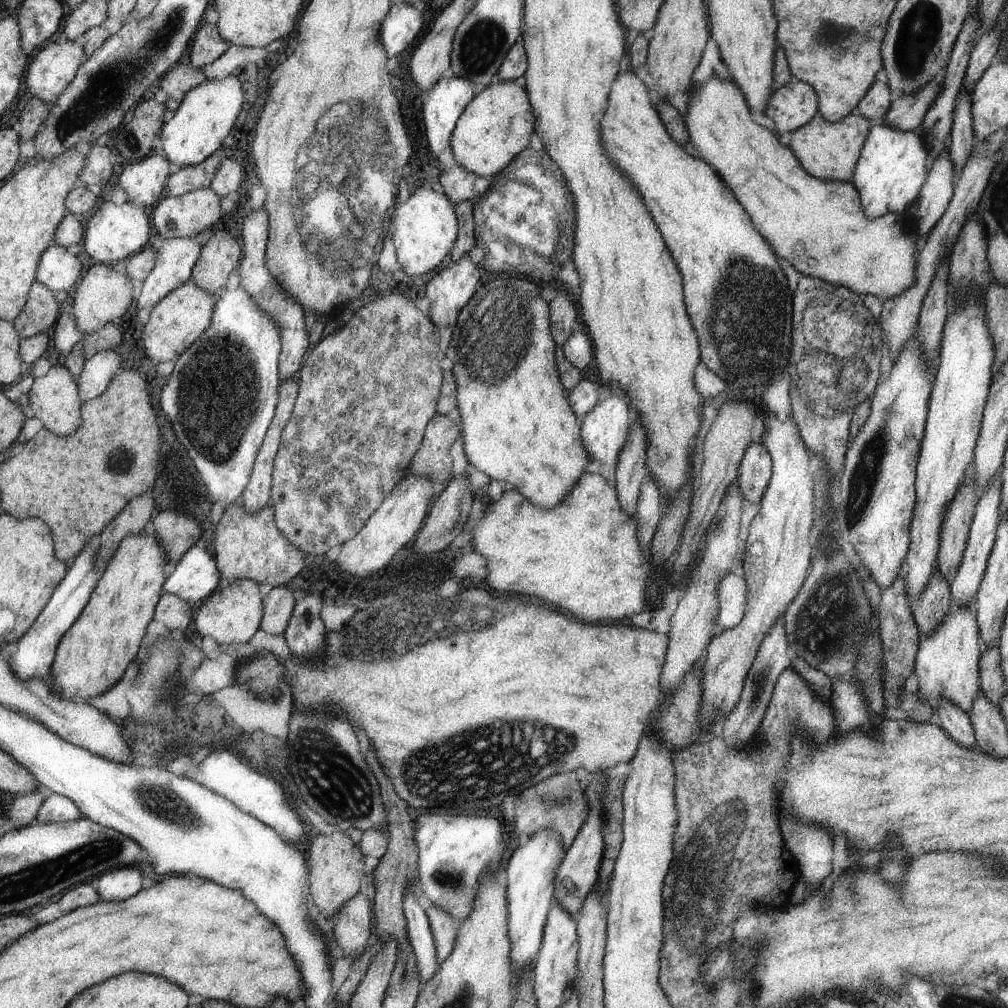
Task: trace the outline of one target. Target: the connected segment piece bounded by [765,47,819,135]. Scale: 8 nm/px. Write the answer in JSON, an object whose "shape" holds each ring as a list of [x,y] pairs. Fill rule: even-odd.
{"shape":[[[786,50],[776,51],[774,92],[767,102],[765,114],[774,122],[777,135],[792,132],[810,123],[819,111],[818,93],[812,85],[791,75]]]}

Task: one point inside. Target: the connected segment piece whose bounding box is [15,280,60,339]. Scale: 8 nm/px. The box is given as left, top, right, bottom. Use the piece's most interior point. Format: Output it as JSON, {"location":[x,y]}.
{"location":[41,312]}

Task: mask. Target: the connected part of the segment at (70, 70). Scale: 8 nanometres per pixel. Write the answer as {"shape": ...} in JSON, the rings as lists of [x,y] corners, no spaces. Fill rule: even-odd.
{"shape":[[[107,25],[92,27],[87,30],[78,40],[67,40],[64,44],[50,42],[46,44],[40,52],[32,59],[31,66],[28,67],[27,85],[34,97],[41,98],[44,102],[53,106],[59,96],[67,90],[68,86],[75,80],[75,76],[80,67],[87,62],[87,58],[99,50],[103,42],[111,35]]]}

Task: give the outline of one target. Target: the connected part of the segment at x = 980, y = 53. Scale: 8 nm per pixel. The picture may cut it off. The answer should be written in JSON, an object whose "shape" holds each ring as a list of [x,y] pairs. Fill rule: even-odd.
{"shape":[[[995,26],[993,30],[982,34],[970,53],[969,63],[966,67],[963,80],[963,90],[966,93],[972,92],[977,80],[980,80],[984,71],[997,58],[998,37],[1002,35],[1002,32],[997,29]]]}

